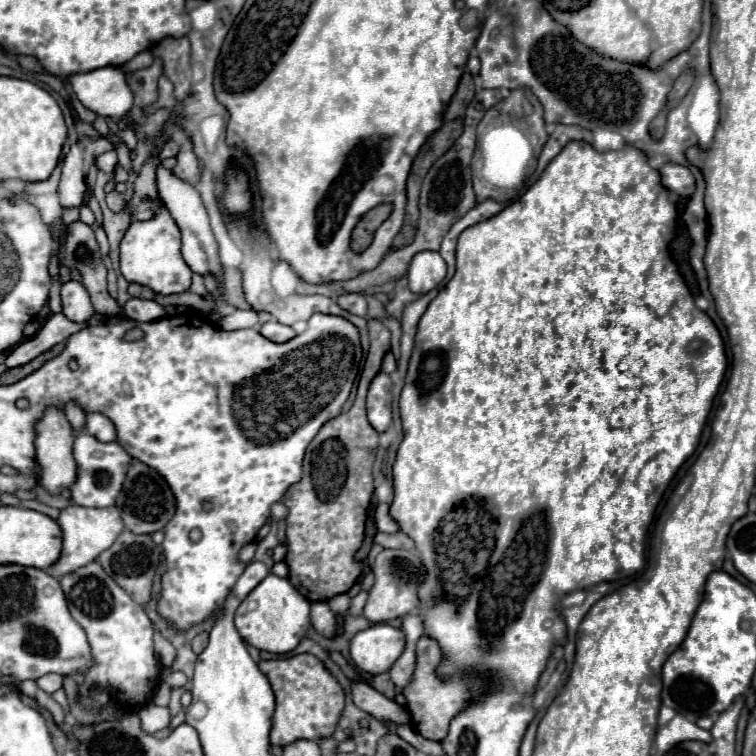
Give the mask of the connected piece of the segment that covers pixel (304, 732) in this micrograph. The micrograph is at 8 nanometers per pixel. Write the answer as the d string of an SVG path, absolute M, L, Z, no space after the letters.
M304 653L288 659L260 661L260 671L268 677L272 691L276 695L276 711L272 715L272 729L270 729L272 745L288 745L296 739L320 739L320 737L330 737L334 733L340 713L344 709L344 691L318 657Z

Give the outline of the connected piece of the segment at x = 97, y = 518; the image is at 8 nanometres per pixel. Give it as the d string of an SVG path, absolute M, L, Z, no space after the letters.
M68 505L66 509L62 509L62 513L58 517L58 525L62 527L64 547L62 547L62 555L60 555L58 563L52 567L56 575L72 573L72 571L88 565L90 561L94 561L104 549L108 549L116 541L116 537L124 529L122 517L116 507L88 509L88 507L80 507L80 505Z

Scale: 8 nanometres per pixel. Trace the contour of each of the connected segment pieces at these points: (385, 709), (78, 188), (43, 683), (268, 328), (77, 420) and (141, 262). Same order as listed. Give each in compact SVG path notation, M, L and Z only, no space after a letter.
M352 681L352 701L356 707L370 713L378 721L406 723L406 709L396 701L386 699L382 693L372 689L364 681Z
M100 137L100 139L80 139L76 145L72 145L70 153L66 155L62 163L62 179L58 185L58 197L62 207L80 207L86 193L86 175L92 165L92 159L96 155L102 155L106 151L112 151L114 145Z
M48 673L48 675L40 677L36 683L38 683L38 687L40 687L40 689L44 689L46 693L54 693L54 691L58 691L58 689L62 687L62 675Z
M268 321L268 323L260 325L260 333L262 333L266 339L274 341L274 343L286 343L286 341L290 341L290 339L296 335L296 331L294 331L292 327L282 325L282 323L278 323L278 321Z
M68 403L66 409L64 409L64 415L68 417L68 421L70 421L70 425L72 425L74 431L84 429L84 417L86 415L84 415L84 411L76 403Z
M158 207L154 219L132 221L120 243L120 269L128 281L148 285L162 295L182 293L190 289L192 271L180 253L180 231L166 207Z

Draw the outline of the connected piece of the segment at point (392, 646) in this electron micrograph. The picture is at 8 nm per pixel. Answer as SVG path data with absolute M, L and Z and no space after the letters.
M388 623L372 625L350 641L350 655L358 669L378 675L386 673L404 651L404 633Z

